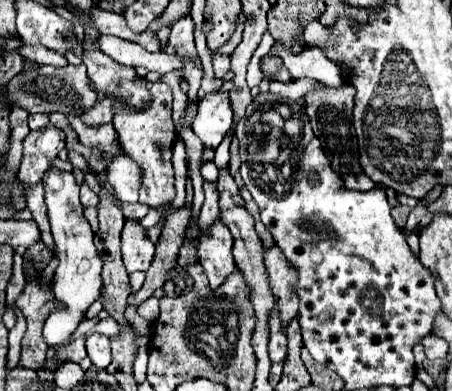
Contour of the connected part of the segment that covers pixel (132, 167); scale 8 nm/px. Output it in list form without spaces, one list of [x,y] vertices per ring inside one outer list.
[[[92,146],[90,148],[94,156],[98,156],[104,162],[106,168],[106,180],[114,188],[116,196],[122,202],[138,202],[138,188],[140,188],[140,168],[128,156],[116,154],[110,156],[110,160],[104,158],[104,150]]]

